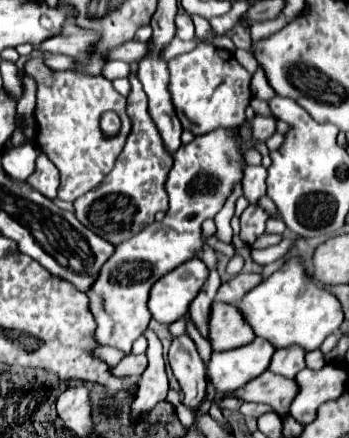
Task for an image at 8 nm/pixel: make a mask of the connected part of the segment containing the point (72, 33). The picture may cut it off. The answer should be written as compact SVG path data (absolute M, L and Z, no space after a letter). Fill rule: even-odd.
M66 19L66 29L60 35L54 35L42 45L38 45L38 51L42 53L52 53L52 55L68 55L76 57L80 51L88 49L94 41L98 39L96 33L84 31L72 23L72 19Z

